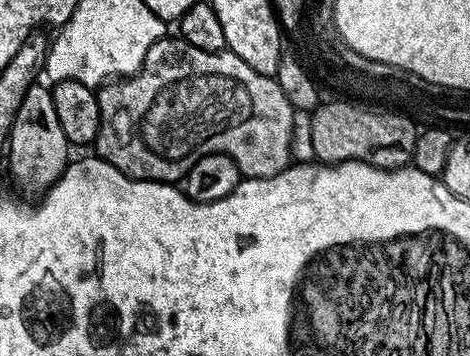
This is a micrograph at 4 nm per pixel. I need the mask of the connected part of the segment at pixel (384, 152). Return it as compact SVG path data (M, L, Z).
M327 100L311 114L313 152L324 164L364 162L382 170L398 170L415 157L417 126L394 116L363 114L362 108L352 108L340 100Z

